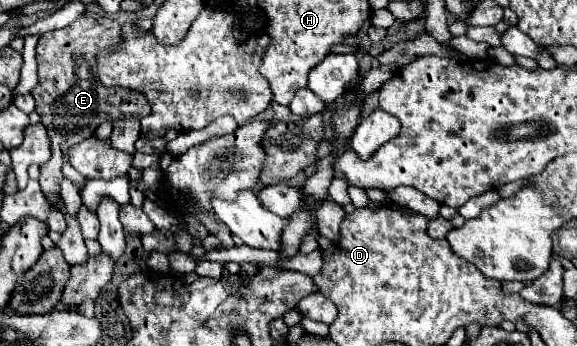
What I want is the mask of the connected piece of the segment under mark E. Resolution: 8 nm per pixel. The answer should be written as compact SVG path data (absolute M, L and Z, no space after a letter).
M86 16L76 18L70 26L46 32L36 46L38 62L38 84L32 90L36 100L36 112L42 118L42 124L48 128L52 140L52 158L40 166L40 186L48 202L56 208L54 196L60 192L62 164L68 160L68 150L90 138L102 122L118 122L126 118L144 118L150 114L148 100L144 94L128 88L106 88L98 78L96 56L102 50L118 46L122 40L122 28L112 18L102 18L94 22Z

